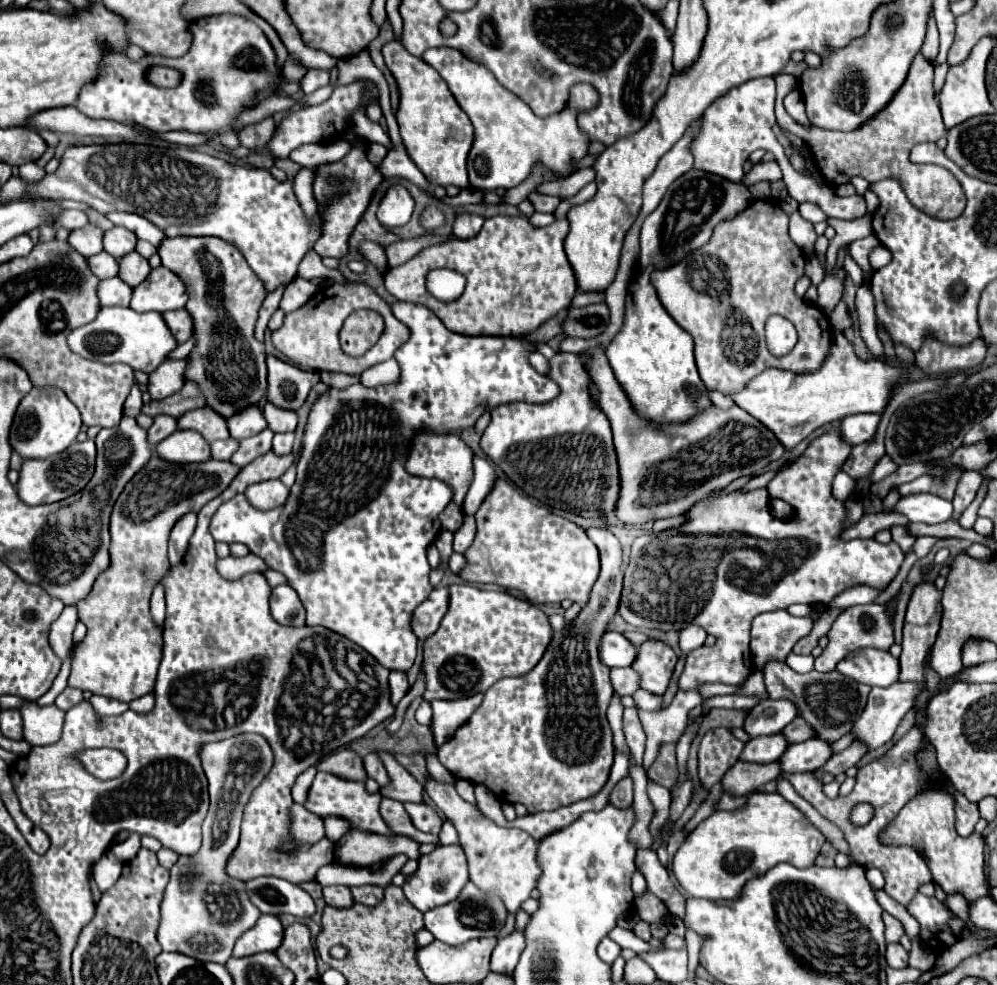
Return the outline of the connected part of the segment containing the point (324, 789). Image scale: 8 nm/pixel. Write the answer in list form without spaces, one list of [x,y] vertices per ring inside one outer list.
[[[317,773],[315,781],[309,789],[309,797],[307,797],[305,807],[319,817],[327,817],[327,815],[345,817],[353,823],[355,829],[365,829],[371,833],[381,833],[381,835],[393,835],[393,831],[387,827],[387,823],[383,821],[383,817],[379,813],[379,801],[381,799],[383,799],[381,793],[373,793],[373,795],[367,793],[363,783],[351,783],[351,781],[333,777],[329,773]]]

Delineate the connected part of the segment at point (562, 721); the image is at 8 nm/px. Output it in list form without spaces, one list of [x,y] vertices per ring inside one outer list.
[[[601,523],[597,527],[589,527],[585,533],[587,537],[593,539],[593,543],[597,545],[599,549],[599,555],[601,555],[601,575],[597,579],[597,583],[593,585],[593,591],[591,591],[591,599],[589,603],[583,607],[583,611],[577,615],[577,619],[571,623],[571,625],[565,625],[563,631],[555,631],[553,633],[553,641],[549,643],[543,659],[525,675],[525,677],[505,677],[501,681],[497,681],[497,685],[493,685],[485,697],[483,697],[483,703],[479,705],[479,709],[473,713],[473,717],[461,725],[461,729],[457,729],[457,733],[437,749],[437,757],[439,761],[455,775],[455,777],[461,777],[461,779],[467,779],[471,783],[477,783],[477,785],[485,785],[489,791],[495,793],[495,797],[503,803],[523,803],[527,807],[529,813],[539,813],[539,811],[553,811],[553,809],[559,809],[559,807],[565,807],[565,805],[571,805],[579,799],[587,799],[591,795],[597,795],[603,785],[607,783],[609,779],[609,771],[611,771],[611,765],[613,765],[613,757],[615,757],[615,747],[613,747],[613,735],[611,735],[611,727],[609,727],[609,721],[605,717],[605,711],[611,703],[611,697],[613,697],[613,687],[611,687],[611,681],[609,681],[609,667],[605,667],[601,661],[599,661],[599,655],[597,655],[597,645],[599,645],[599,639],[601,635],[605,633],[605,627],[607,623],[611,621],[611,617],[617,613],[617,605],[619,605],[619,595],[621,595],[621,583],[623,583],[623,571],[621,571],[621,543],[619,539],[609,531],[607,527],[609,523]]]

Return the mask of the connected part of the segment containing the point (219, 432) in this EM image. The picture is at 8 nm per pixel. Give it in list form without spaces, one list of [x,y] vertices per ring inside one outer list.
[[[209,407],[193,409],[185,415],[181,415],[179,417],[179,429],[199,431],[207,443],[213,443],[217,439],[229,439],[227,421],[221,415],[213,413],[213,409],[209,409]]]

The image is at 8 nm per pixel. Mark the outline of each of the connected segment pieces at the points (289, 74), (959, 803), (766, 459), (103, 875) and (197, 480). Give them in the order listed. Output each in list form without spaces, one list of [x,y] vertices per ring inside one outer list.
[[[287,59],[285,61],[285,67],[283,67],[283,73],[285,73],[285,81],[299,81],[301,77],[303,77],[303,73],[305,73],[307,69],[297,69],[297,65],[291,61],[291,59]]]
[[[949,783],[949,789],[955,793],[955,815],[957,815],[957,821],[955,821],[955,829],[961,837],[967,837],[969,833],[973,833],[973,827],[975,823],[979,821],[979,813],[977,813],[977,805],[967,801],[961,793],[957,793],[951,783]]]
[[[589,349],[591,361],[589,361],[589,373],[593,375],[593,381],[597,383],[601,391],[599,405],[603,413],[609,417],[611,429],[613,429],[613,443],[617,451],[617,463],[619,463],[619,477],[621,477],[621,489],[619,489],[619,499],[615,505],[615,517],[625,521],[625,523],[647,523],[655,519],[667,519],[685,513],[691,509],[699,499],[707,497],[711,491],[727,487],[731,481],[753,475],[763,471],[763,467],[771,465],[773,461],[779,461],[785,453],[783,445],[777,441],[777,437],[761,425],[755,417],[745,413],[741,407],[731,407],[729,411],[723,411],[719,407],[711,407],[703,413],[699,413],[695,419],[689,423],[679,423],[679,425],[657,425],[653,427],[651,421],[637,417],[637,413],[631,409],[631,403],[627,395],[623,393],[621,385],[617,383],[607,357],[601,349]]]
[[[107,851],[93,869],[93,879],[95,879],[97,887],[101,891],[107,891],[109,887],[115,885],[119,875],[121,875],[121,861],[111,851]]]
[[[151,457],[151,461],[129,481],[129,485],[119,495],[113,513],[110,516],[111,542],[109,553],[111,563],[109,567],[97,577],[93,583],[91,593],[77,603],[79,619],[87,625],[87,635],[81,643],[75,645],[73,659],[71,659],[71,675],[69,675],[69,687],[75,689],[87,689],[95,695],[103,695],[109,699],[125,701],[129,703],[135,697],[141,697],[149,691],[153,691],[157,667],[161,661],[161,629],[153,623],[149,615],[149,597],[157,581],[167,573],[169,559],[167,559],[167,539],[173,523],[185,515],[187,511],[199,511],[203,505],[207,505],[211,499],[221,495],[233,481],[233,477],[241,469],[233,465],[231,461],[203,461],[203,463],[167,463],[159,457]]]

